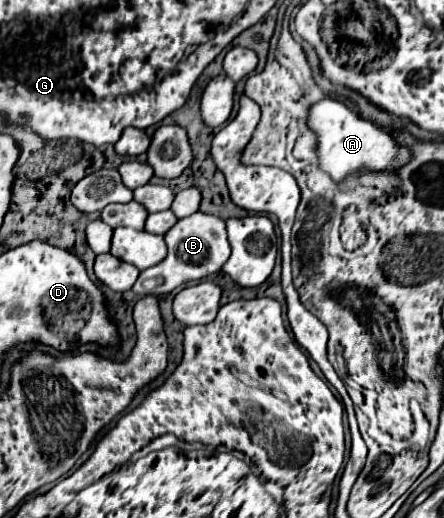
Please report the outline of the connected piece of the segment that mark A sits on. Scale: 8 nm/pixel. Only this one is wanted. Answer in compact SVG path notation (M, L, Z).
M321 100L309 108L309 128L315 130L319 138L319 164L335 182L341 182L347 174L361 168L397 170L409 160L409 152L391 140L387 132L359 118L345 104L335 100Z

